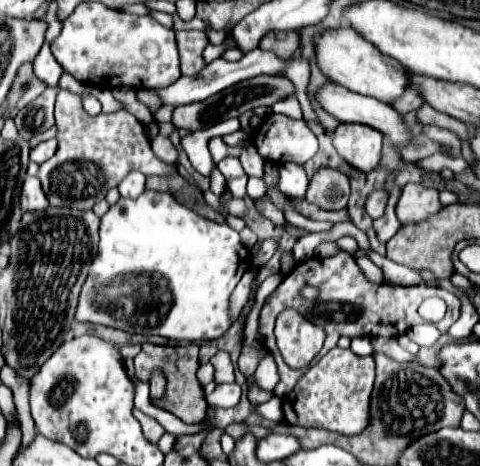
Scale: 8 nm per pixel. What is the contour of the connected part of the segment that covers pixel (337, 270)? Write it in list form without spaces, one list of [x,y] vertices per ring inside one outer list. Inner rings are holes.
[[[346,251],[332,255],[332,257],[312,257],[308,261],[298,263],[292,273],[278,285],[278,289],[266,299],[262,311],[260,311],[260,333],[264,337],[264,347],[274,353],[274,359],[278,363],[278,375],[280,381],[274,387],[274,395],[276,397],[284,397],[294,385],[296,379],[300,379],[300,375],[304,375],[304,369],[294,371],[290,369],[278,347],[276,347],[276,337],[274,337],[274,321],[278,317],[278,313],[282,313],[284,309],[296,309],[300,311],[308,321],[322,325],[326,331],[326,343],[324,343],[319,354],[314,358],[313,363],[317,363],[336,343],[342,335],[354,339],[354,337],[398,337],[404,335],[410,327],[424,323],[422,317],[418,315],[418,307],[426,297],[442,297],[448,303],[448,311],[446,317],[436,325],[440,329],[440,333],[446,333],[448,327],[458,321],[460,317],[460,299],[454,297],[448,291],[436,291],[436,289],[428,289],[428,287],[402,287],[402,285],[388,285],[388,283],[370,283],[364,273],[360,271],[360,267],[356,265],[354,257]],[[300,285],[318,285],[320,287],[320,297],[316,301],[306,301],[298,295]]]

